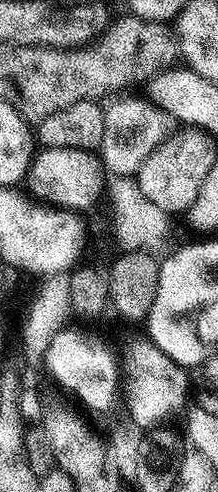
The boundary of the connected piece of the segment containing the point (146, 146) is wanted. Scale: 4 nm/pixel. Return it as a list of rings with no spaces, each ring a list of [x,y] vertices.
[[[129,96],[114,97],[112,101],[105,106],[103,140],[101,141],[101,145],[99,147],[99,157],[104,169],[113,176],[136,175],[137,170],[143,164],[143,160],[147,160],[147,156],[151,156],[151,152],[155,152],[155,148],[159,148],[159,144],[163,144],[163,140],[169,137],[169,135],[172,134],[175,129],[173,117],[167,112],[163,112],[163,108],[159,108],[155,103],[150,102],[148,97],[125,97]]]

